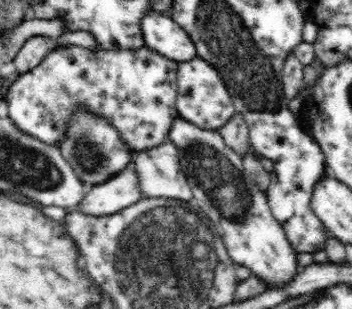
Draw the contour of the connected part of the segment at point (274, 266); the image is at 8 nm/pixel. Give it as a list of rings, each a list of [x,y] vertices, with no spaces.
[[[180,116],[173,118],[167,137],[176,145],[181,169],[187,177],[199,209],[206,215],[211,229],[221,237],[231,260],[249,268],[251,276],[265,281],[269,289],[277,289],[291,283],[302,269],[297,263],[297,252],[291,248],[281,224],[273,218],[266,192],[262,192],[246,172],[243,159],[227,147],[218,131],[201,129]]]

